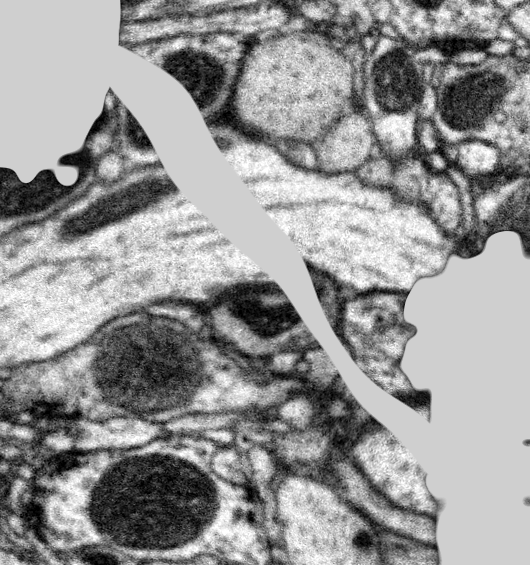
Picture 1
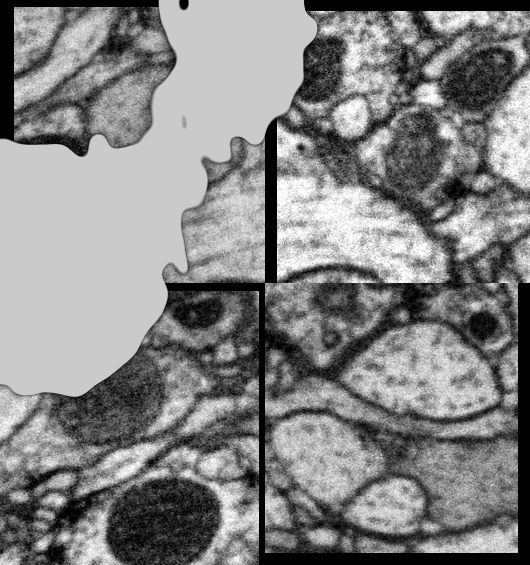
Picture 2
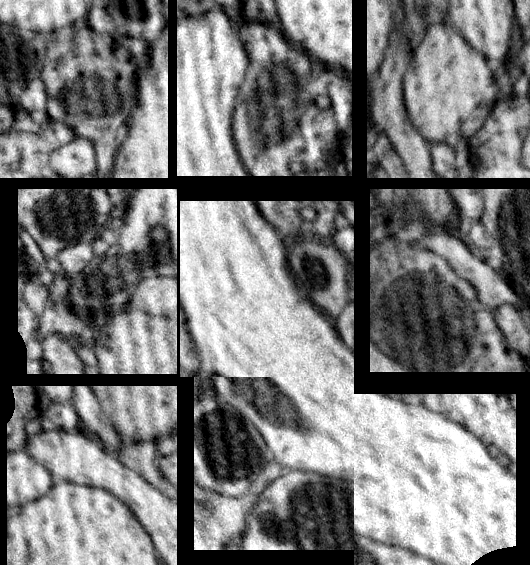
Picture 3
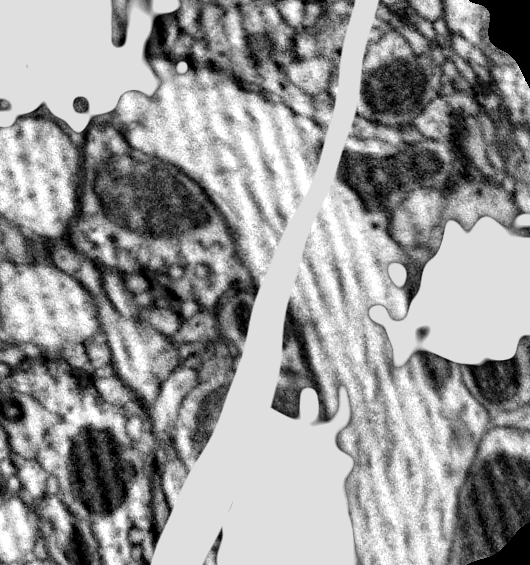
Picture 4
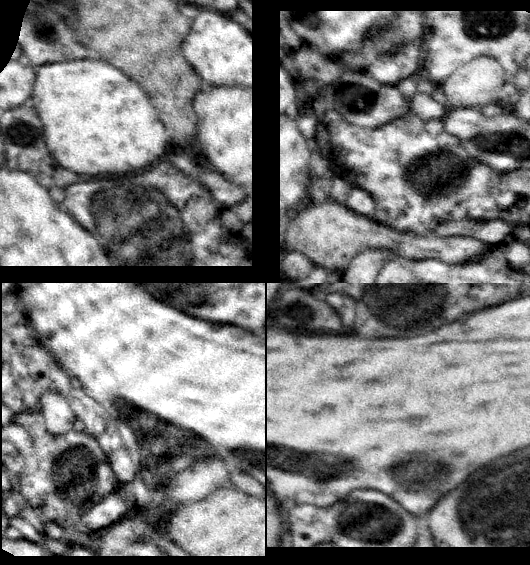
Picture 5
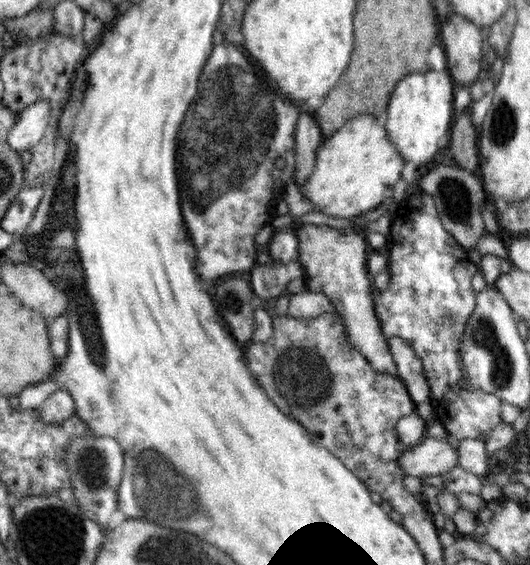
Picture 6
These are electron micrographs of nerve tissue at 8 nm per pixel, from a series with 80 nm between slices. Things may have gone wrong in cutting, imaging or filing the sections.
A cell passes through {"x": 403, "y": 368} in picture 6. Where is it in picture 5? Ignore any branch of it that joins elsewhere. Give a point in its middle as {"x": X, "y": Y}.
{"x": 492, "y": 233}

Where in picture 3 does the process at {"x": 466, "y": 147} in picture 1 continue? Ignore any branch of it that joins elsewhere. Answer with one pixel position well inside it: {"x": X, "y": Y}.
{"x": 73, "y": 161}

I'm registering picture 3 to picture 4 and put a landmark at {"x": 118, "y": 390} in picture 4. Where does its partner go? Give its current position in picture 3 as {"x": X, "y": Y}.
{"x": 464, "y": 201}

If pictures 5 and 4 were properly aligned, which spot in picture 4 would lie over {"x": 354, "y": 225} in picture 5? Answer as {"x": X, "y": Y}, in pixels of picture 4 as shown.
{"x": 138, "y": 382}

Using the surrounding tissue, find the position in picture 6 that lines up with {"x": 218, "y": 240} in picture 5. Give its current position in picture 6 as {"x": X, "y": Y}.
{"x": 260, "y": 201}

